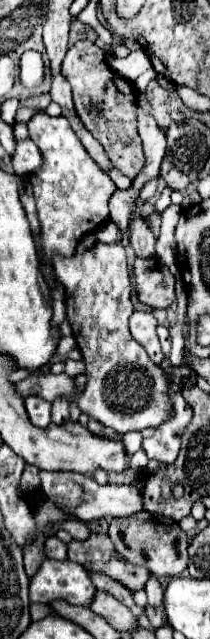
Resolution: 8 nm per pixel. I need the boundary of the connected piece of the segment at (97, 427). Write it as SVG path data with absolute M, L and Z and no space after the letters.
M89 418L87 428L89 428L93 434L97 434L97 436L105 436L105 438L121 438L121 436L119 436L115 430L105 428L101 422L97 422L97 420L93 420L93 418Z

